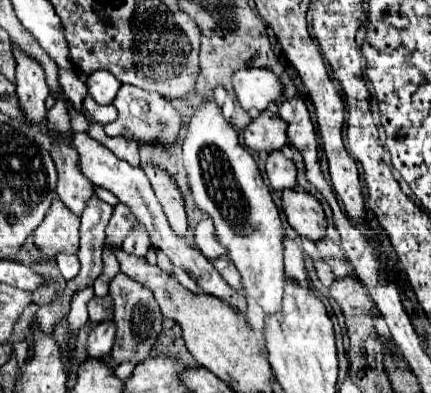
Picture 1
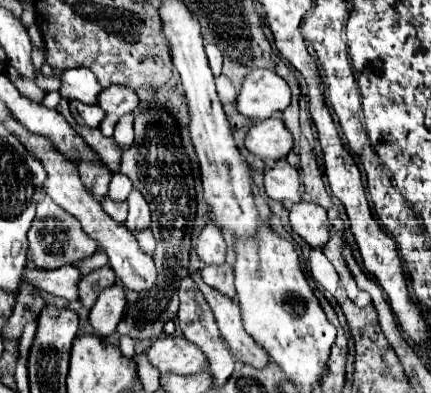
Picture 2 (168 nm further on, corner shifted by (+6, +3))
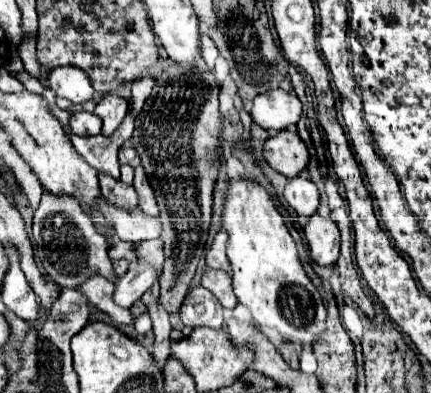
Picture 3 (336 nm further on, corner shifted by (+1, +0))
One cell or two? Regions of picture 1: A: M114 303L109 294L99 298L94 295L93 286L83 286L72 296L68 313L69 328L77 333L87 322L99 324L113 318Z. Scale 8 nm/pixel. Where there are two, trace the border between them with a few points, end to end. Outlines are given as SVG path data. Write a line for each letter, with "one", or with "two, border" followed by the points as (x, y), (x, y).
A: two, border (95, 297), (86, 304), (89, 321)

